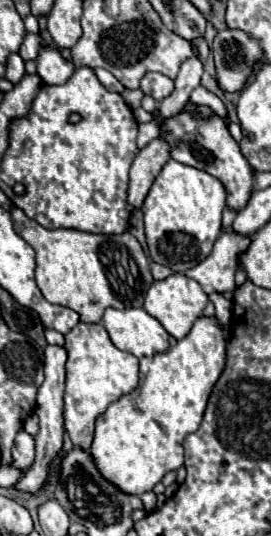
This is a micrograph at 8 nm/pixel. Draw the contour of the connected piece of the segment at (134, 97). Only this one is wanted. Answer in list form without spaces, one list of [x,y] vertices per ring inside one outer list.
[[[125,89],[121,95],[123,95],[125,103],[135,111],[135,115],[139,117],[139,121],[143,121],[143,117],[147,115],[147,113],[141,109],[141,97],[143,97],[143,93],[141,93],[139,89]]]

